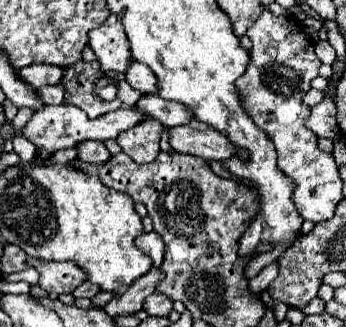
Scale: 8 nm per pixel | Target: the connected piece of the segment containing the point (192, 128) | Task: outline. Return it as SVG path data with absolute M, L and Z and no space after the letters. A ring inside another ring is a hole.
M192 119L182 127L170 127L168 135L170 135L170 147L180 153L190 153L214 161L228 159L236 153L236 149L230 145L224 133L212 129L210 125L198 119Z

